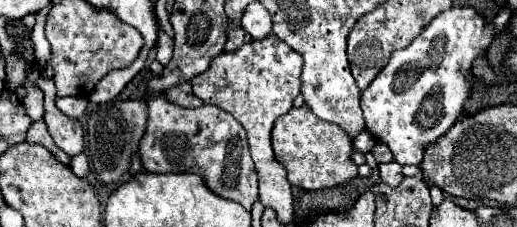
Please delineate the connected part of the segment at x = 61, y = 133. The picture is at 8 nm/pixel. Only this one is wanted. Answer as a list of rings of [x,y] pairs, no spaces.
[[[40,77],[36,81],[36,87],[42,89],[44,93],[44,121],[48,125],[48,131],[54,139],[54,143],[68,155],[78,155],[84,151],[84,129],[80,125],[78,119],[72,119],[68,115],[64,115],[56,105],[54,105],[54,97],[56,97],[56,87],[52,79]]]

